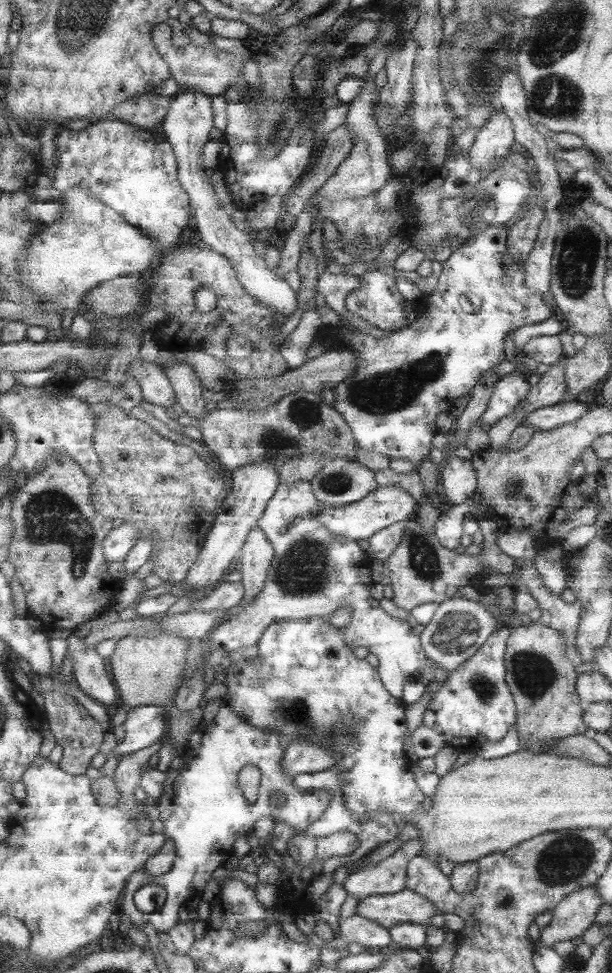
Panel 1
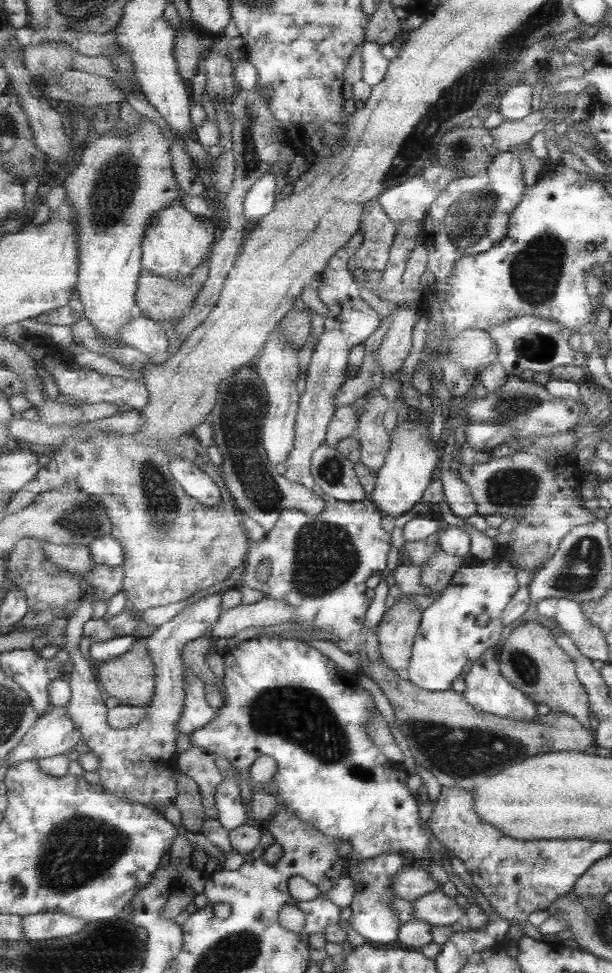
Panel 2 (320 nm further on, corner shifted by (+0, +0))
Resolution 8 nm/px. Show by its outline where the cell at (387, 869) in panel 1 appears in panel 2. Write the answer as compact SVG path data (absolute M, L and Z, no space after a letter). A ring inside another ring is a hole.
M414 865L405 869L393 879L392 887L396 897L411 902L441 890L440 884L427 872L427 865Z

